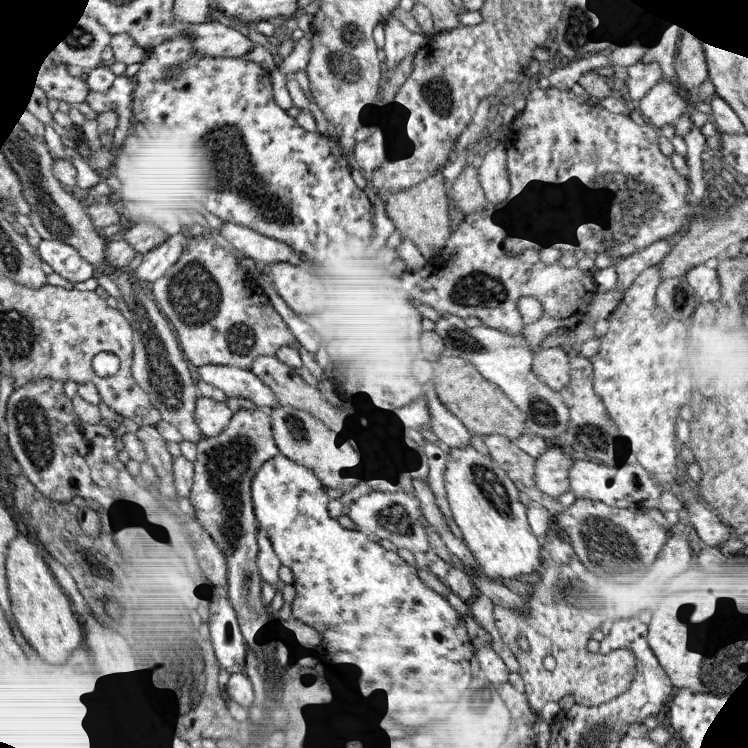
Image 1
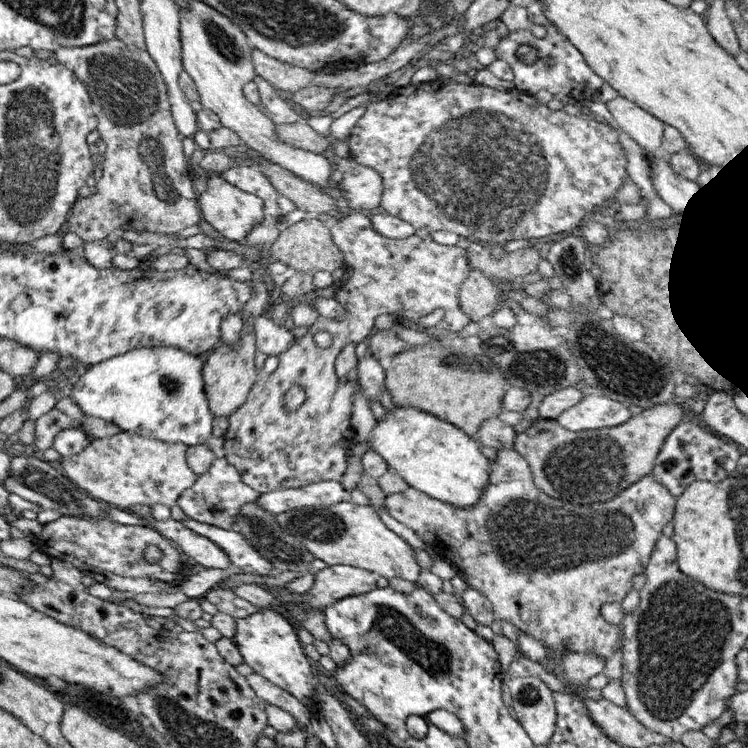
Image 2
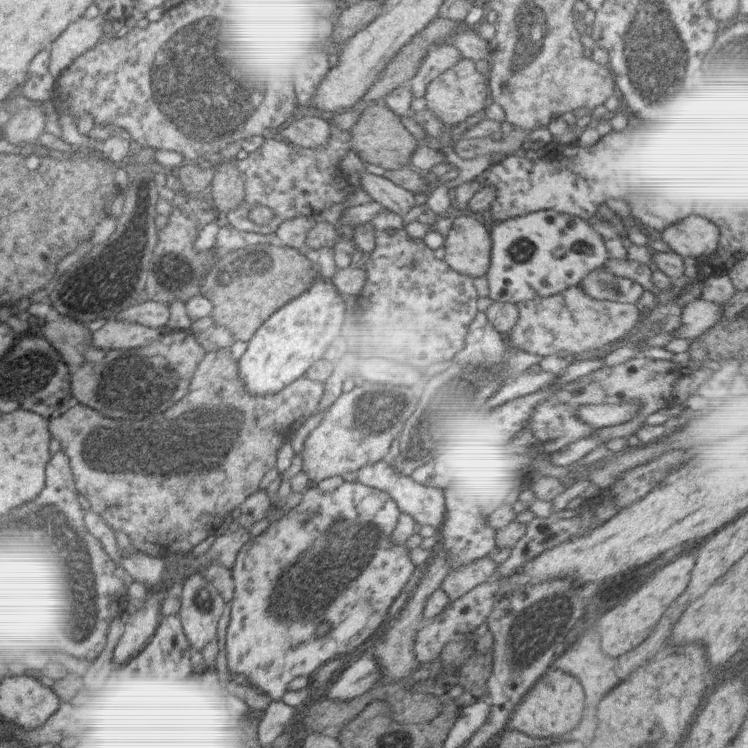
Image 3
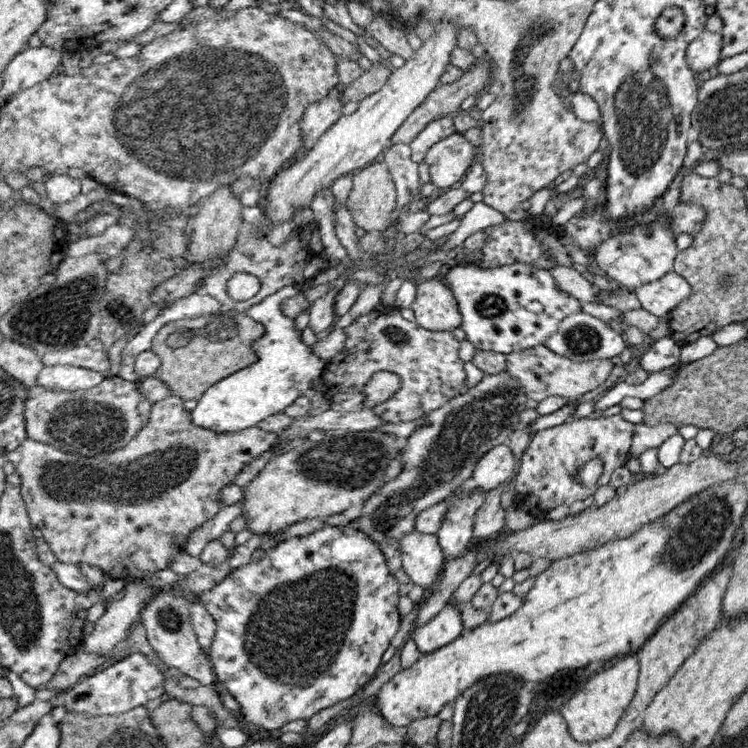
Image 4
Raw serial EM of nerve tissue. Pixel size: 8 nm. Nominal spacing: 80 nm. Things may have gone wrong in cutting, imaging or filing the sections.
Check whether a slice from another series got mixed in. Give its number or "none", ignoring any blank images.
none

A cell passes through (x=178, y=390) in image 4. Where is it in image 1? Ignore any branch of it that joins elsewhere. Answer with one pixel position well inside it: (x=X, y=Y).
(x=483, y=410)

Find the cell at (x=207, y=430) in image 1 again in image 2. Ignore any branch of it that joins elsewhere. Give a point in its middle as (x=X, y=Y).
(x=198, y=547)

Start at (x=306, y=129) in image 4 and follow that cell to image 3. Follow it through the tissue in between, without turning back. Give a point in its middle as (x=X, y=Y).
(x=309, y=70)

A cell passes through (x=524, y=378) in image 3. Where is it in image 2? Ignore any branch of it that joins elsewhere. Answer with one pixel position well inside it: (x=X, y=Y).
(x=244, y=555)

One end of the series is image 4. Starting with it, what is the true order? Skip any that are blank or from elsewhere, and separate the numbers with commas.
4, 3, 2, 1

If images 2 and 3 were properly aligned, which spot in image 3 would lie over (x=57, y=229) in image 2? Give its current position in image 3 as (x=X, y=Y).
(x=625, y=97)

